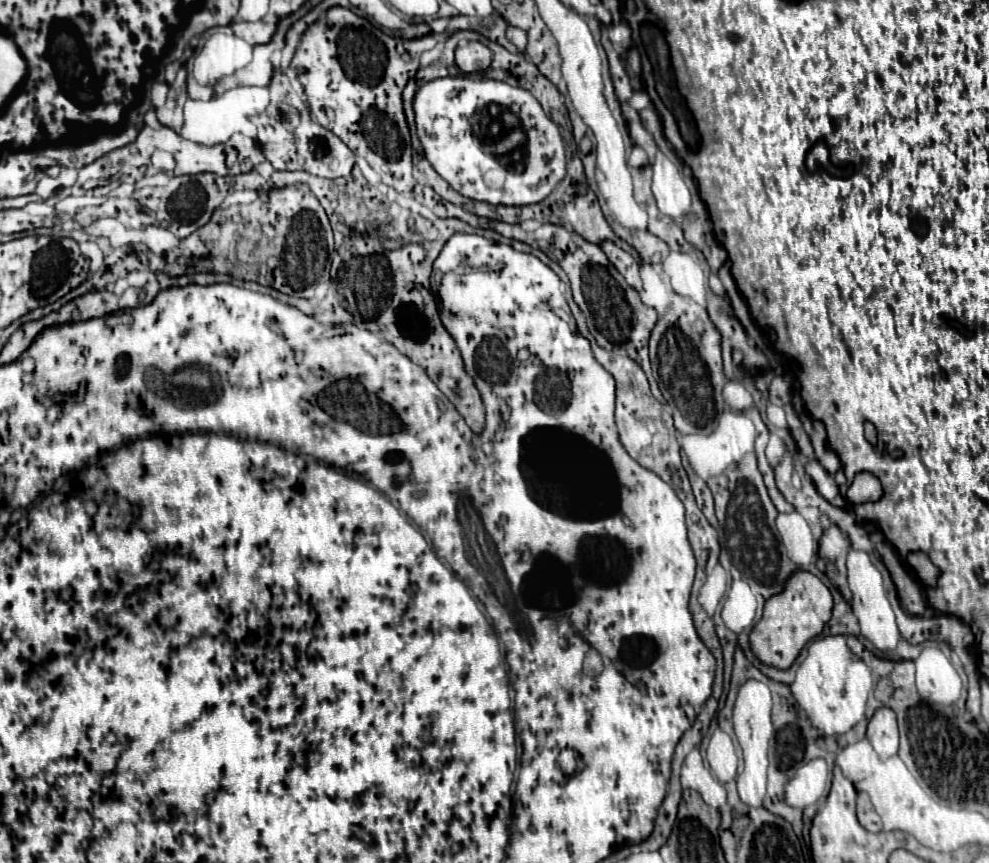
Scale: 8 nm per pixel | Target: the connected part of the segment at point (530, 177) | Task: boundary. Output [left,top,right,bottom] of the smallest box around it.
[413,77,565,205]

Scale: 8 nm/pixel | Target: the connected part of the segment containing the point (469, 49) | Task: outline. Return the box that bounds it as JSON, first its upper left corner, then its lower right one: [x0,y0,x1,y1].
[455,41,491,73]

